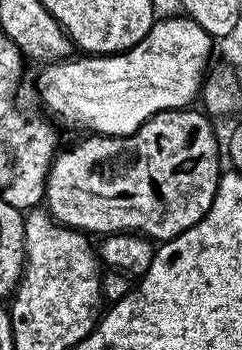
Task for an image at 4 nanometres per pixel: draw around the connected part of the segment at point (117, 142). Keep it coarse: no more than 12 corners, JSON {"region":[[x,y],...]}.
{"region":[[192,107],[58,151],[66,228],[173,239],[211,210],[219,136]]}

